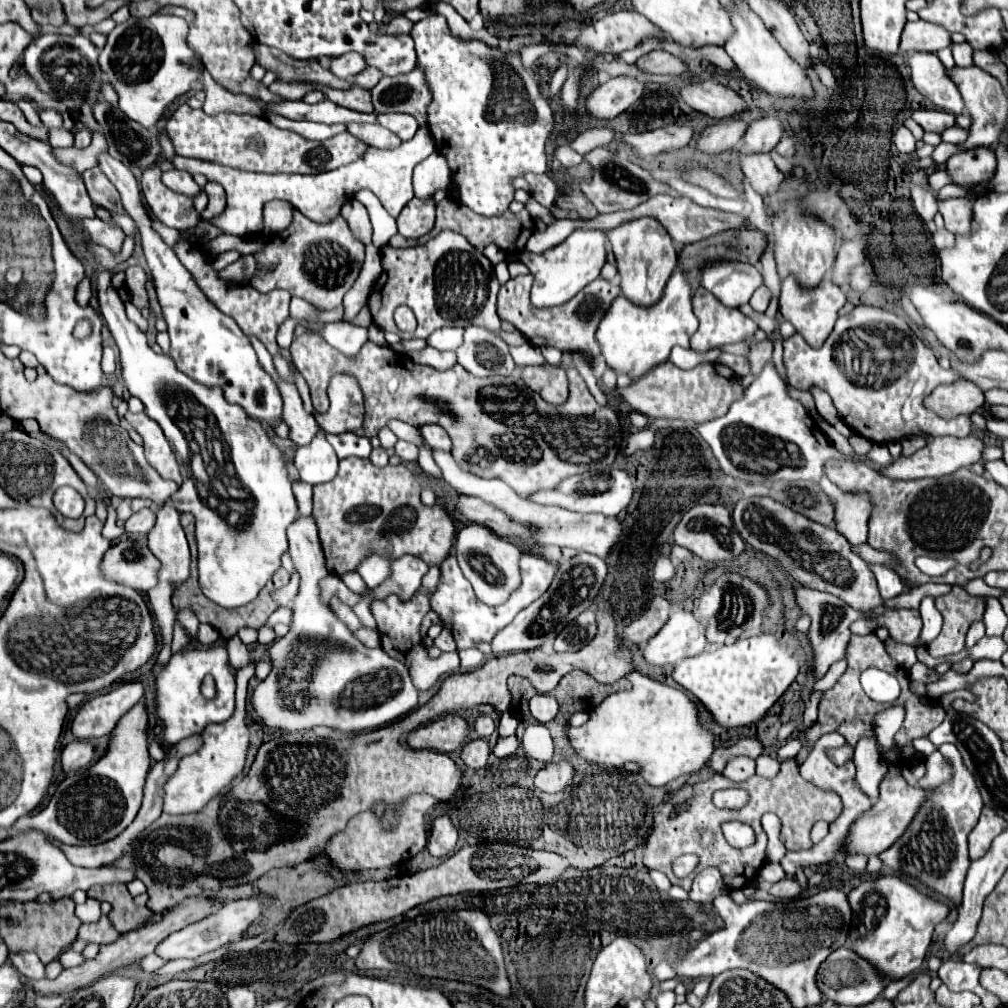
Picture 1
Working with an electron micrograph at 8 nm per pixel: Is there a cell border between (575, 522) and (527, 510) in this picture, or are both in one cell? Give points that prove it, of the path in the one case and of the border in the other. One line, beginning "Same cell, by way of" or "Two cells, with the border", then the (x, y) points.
Same cell, by way of (551, 511)

